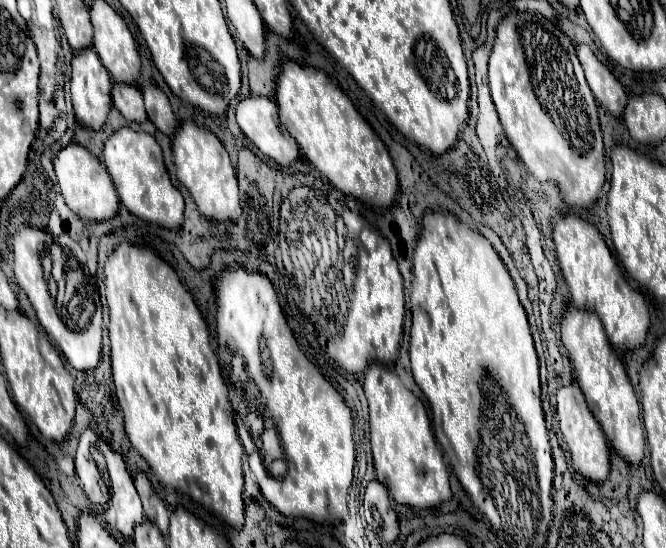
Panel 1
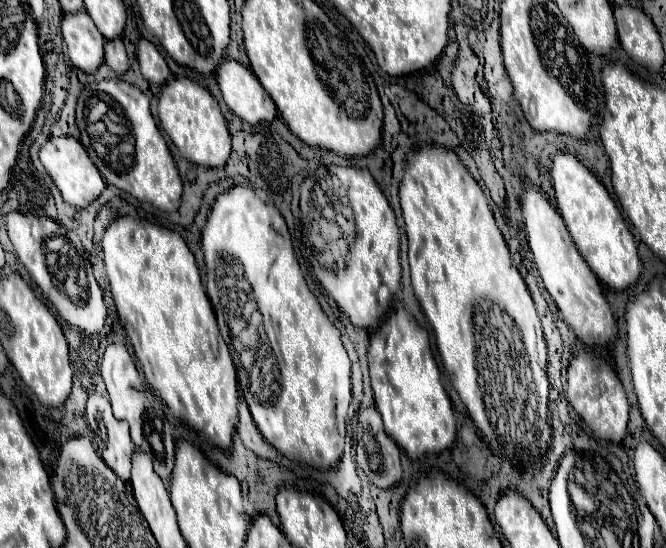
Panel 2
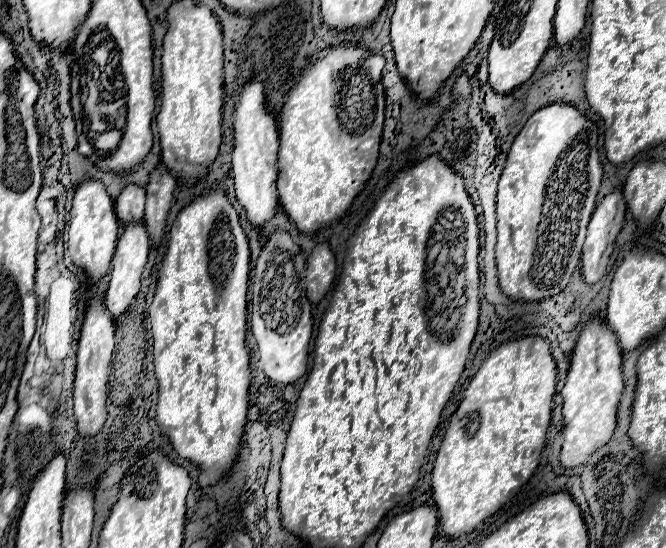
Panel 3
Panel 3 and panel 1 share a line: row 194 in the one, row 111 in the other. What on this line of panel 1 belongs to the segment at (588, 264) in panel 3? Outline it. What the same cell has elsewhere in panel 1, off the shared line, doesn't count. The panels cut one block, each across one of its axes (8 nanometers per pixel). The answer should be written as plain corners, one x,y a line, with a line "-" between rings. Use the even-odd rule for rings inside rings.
578,46
578,60
584,68
586,82
600,106
604,106
612,116
620,118
628,102
622,84
612,76
612,72
594,56
590,46

